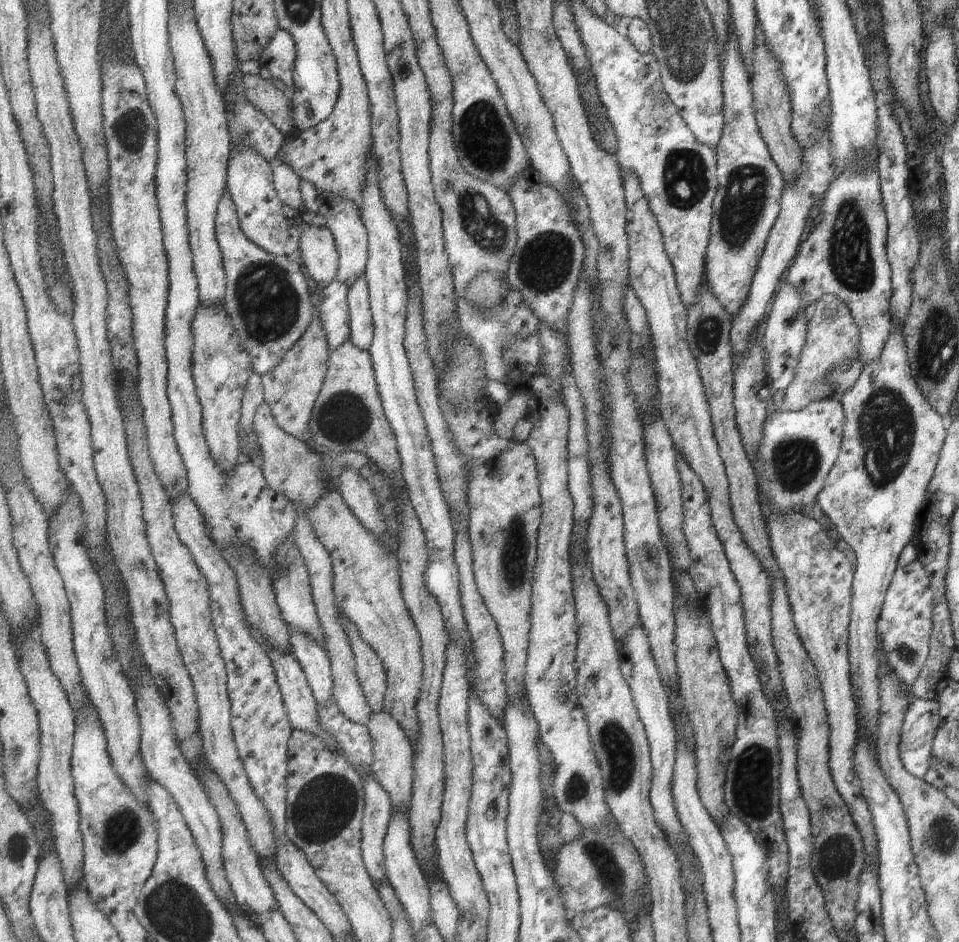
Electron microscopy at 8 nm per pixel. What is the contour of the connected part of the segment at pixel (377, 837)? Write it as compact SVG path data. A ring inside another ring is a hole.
M365 770L360 772L365 784L365 798L366 798L366 813L364 816L364 824L362 827L362 848L365 866L368 868L369 876L373 880L373 884L379 888L383 882L389 882L387 872L385 870L385 854L384 842L389 828L393 814L393 801L384 786L379 784L379 780L375 778L374 774L369 774Z

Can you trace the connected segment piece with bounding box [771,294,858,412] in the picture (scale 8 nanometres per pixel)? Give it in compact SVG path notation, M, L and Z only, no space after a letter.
M823 294L815 303L814 311L807 317L805 344L795 368L793 382L783 390L772 392L771 407L775 411L793 412L805 408L808 402L829 399L833 388L831 384L827 386L825 376L831 374L833 368L847 366L857 356L858 330L849 309L836 296Z

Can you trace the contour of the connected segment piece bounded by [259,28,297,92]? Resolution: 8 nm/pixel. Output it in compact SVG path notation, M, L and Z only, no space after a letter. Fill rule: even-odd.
M280 28L269 46L265 48L259 66L267 68L272 78L281 80L290 92L295 88L293 78L295 64L297 64L297 42L285 28Z

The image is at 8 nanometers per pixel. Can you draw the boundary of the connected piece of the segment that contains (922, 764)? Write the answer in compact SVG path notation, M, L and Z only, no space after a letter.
M912 698L900 728L898 751L903 768L922 779L929 768L931 744L939 724L935 700Z

